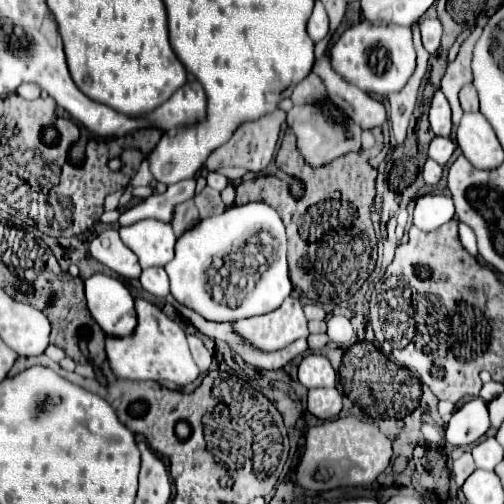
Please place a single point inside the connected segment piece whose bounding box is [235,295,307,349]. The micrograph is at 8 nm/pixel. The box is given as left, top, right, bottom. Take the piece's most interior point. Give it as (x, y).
(273, 330)

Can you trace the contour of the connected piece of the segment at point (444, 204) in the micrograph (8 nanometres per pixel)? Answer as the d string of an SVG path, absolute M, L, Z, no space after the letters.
M421 195L415 201L413 225L423 231L439 229L455 215L455 207L451 197L447 195Z

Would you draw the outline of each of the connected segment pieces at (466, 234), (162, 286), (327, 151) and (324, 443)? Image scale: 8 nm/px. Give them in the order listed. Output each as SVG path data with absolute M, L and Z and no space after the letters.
M459 221L459 239L461 239L463 247L465 247L465 249L467 249L471 255L477 255L475 233L473 233L473 229L471 229L467 223L463 223L463 221Z
M163 267L143 269L139 281L141 281L141 285L143 285L149 293L153 293L153 295L157 295L157 297L165 297L165 295L169 293L169 277L167 277L167 273L165 273Z
M295 105L291 109L291 113L287 113L287 125L295 131L297 135L297 147L301 151L301 155L305 157L305 161L311 167L319 167L329 163L331 159L345 155L349 151L359 151L361 149L361 129L359 125L353 123L351 133L347 129L343 129L341 125L337 125L335 121L331 121L319 107L315 105Z
M337 417L305 431L305 449L295 469L295 479L303 489L327 491L335 487L371 487L391 461L391 441L375 423L357 417Z

